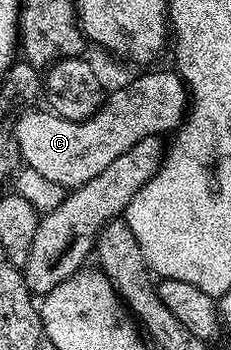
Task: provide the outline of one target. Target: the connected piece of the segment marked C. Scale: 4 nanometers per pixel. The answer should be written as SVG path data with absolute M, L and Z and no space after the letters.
M172 69L152 70L141 72L138 78L119 87L102 101L92 116L78 122L61 118L45 108L26 112L17 122L21 162L51 180L51 184L76 188L87 184L87 180L95 180L111 160L128 152L131 144L139 144L139 140L147 140L147 136L165 136L176 131L191 106L189 88Z

